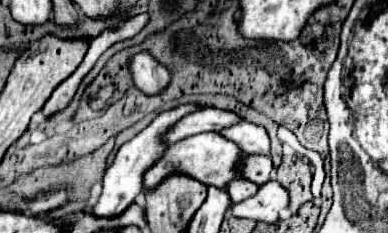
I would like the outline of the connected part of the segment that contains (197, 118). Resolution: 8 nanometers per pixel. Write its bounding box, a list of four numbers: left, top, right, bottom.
[163,109,241,145]

